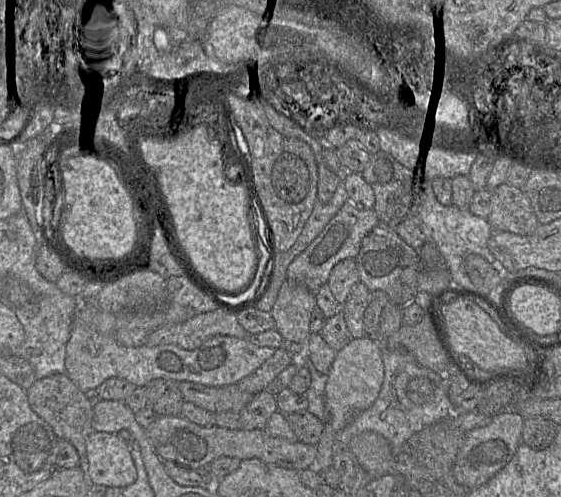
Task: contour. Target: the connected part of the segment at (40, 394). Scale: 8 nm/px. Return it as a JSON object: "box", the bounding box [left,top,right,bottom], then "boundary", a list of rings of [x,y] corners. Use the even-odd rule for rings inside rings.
{"box":[27,374,94,473],"boundary":[[[54,374],[36,380],[27,390],[31,409],[52,428],[58,439],[70,442],[80,457],[80,466],[86,473],[86,446],[93,429],[94,402],[77,386],[67,374]]]}

